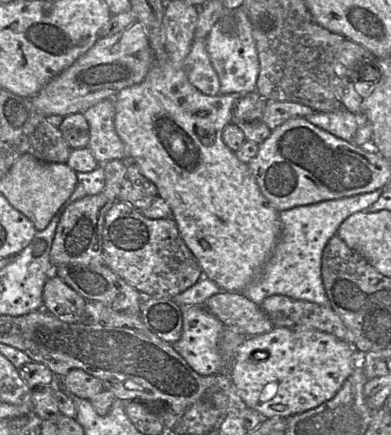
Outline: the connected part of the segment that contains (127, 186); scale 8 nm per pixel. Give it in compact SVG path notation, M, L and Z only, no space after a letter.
M128 162L118 200L140 211L147 209L157 196L156 185L142 175L134 162Z

